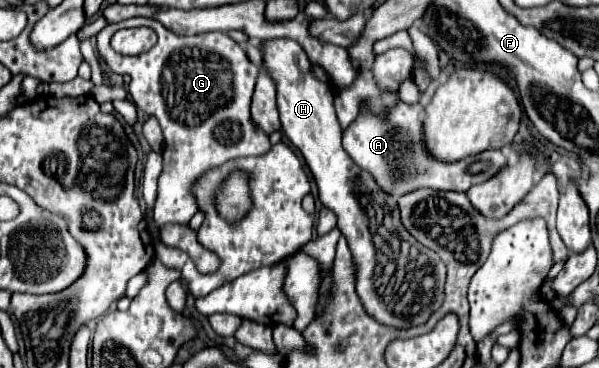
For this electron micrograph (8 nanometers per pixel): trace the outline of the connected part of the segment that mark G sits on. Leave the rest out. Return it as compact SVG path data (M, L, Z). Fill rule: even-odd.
M128 18L118 24L108 24L96 40L108 70L132 76L130 96L134 104L160 122L164 134L164 166L154 204L154 222L158 226L190 222L198 206L188 190L202 172L238 156L262 156L270 150L268 136L258 132L250 118L250 98L258 68L248 60L246 50L226 32L178 36L154 18ZM130 26L150 26L158 34L158 44L138 56L114 52L110 46L112 34Z

